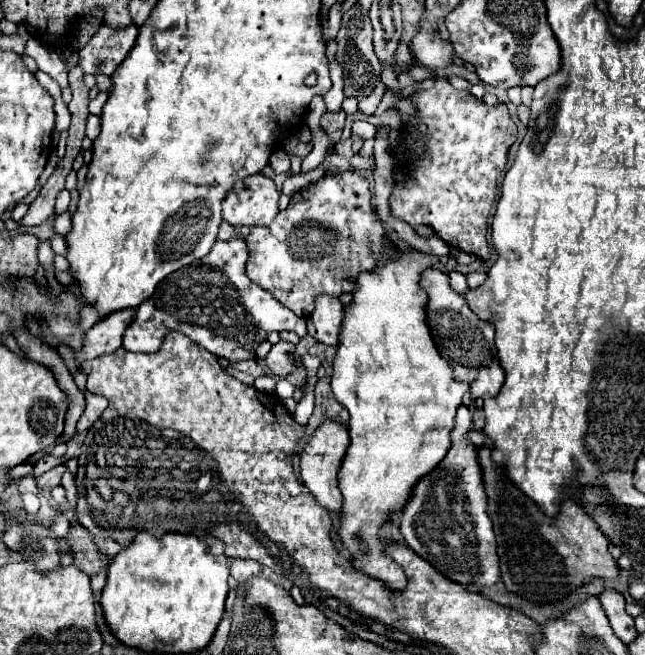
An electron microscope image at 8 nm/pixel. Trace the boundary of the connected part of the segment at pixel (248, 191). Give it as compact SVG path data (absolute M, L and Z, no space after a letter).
M255 173L229 191L227 199L223 199L223 221L229 225L265 227L279 213L277 201L279 191L273 179Z

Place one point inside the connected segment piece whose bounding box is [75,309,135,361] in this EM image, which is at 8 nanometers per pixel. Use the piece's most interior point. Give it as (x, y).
(105, 337)

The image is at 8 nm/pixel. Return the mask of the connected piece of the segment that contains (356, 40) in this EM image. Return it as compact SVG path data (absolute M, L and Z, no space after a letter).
M359 5L345 11L341 19L341 31L337 33L337 63L343 69L343 81L345 81L345 95L363 99L367 97L375 83L381 79L381 63L373 51L373 27L369 21L369 11L361 9Z

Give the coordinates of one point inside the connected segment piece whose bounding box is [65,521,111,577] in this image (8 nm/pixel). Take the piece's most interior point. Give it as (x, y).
(88, 557)

